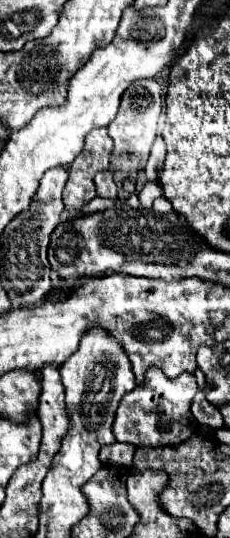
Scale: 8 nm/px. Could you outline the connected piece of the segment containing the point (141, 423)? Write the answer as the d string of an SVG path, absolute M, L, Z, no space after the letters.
M147 368L143 384L137 384L135 390L127 392L115 412L113 434L119 442L131 442L137 446L171 446L181 444L191 438L199 426L191 414L191 404L199 386L193 374L185 372L177 378L167 378L161 368Z

